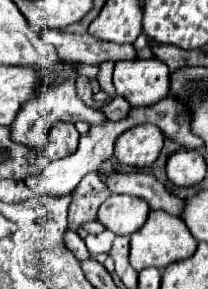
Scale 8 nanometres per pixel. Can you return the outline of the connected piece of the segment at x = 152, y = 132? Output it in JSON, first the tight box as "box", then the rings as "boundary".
{"box":[114,125,164,167],"boundary":[[[136,125],[122,133],[114,145],[114,159],[124,167],[150,167],[162,149],[164,135],[156,125]]]}

